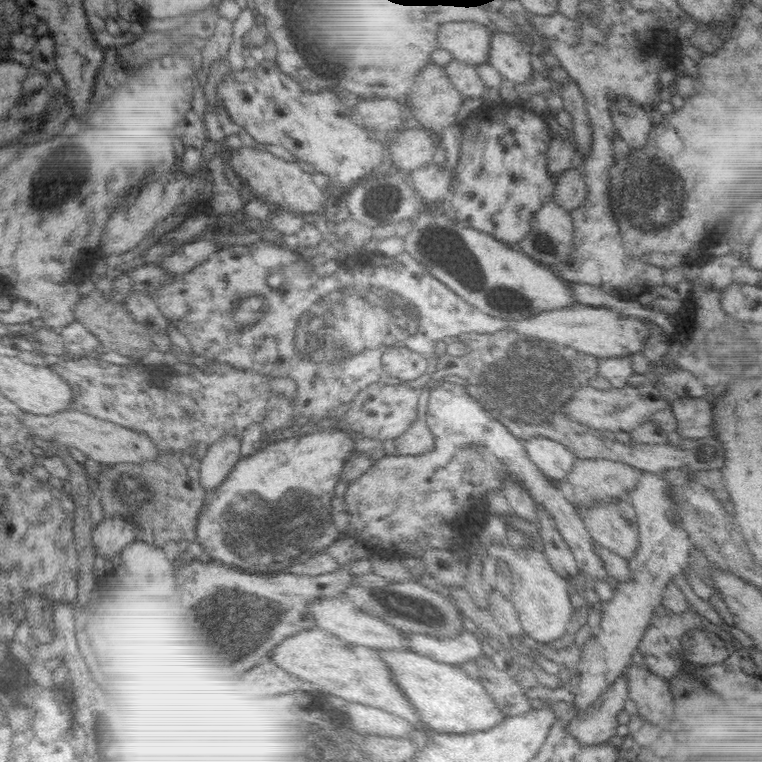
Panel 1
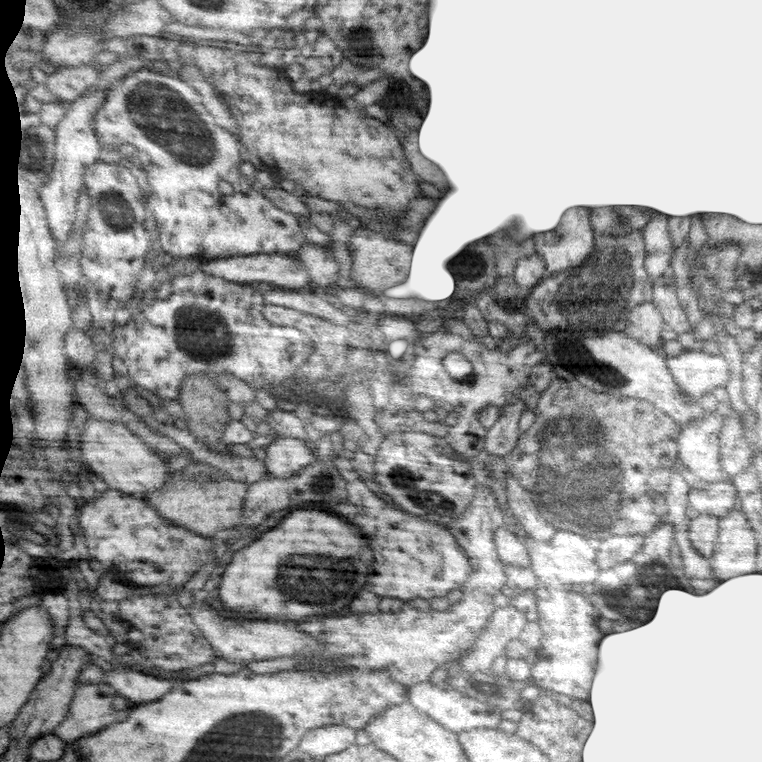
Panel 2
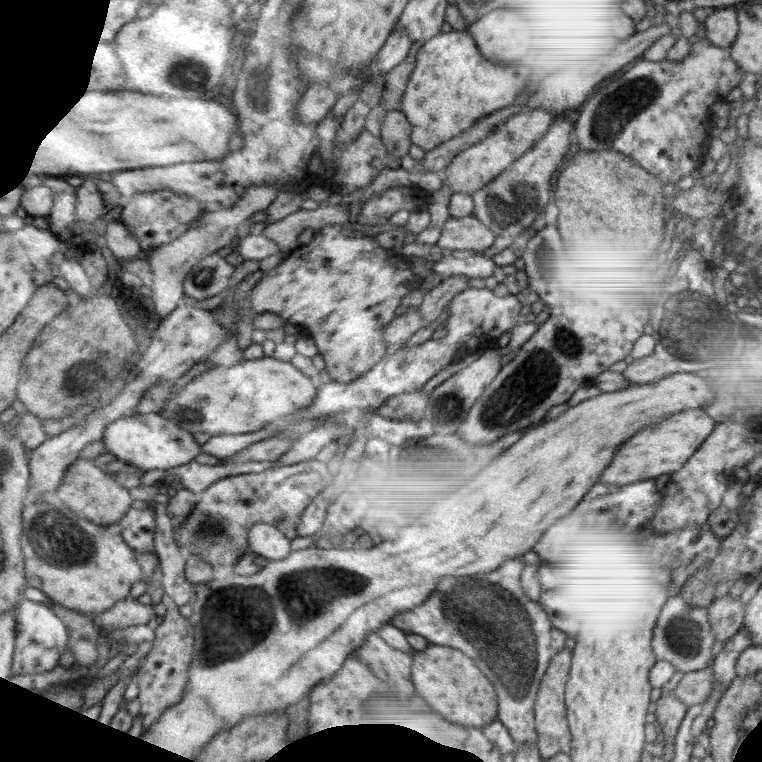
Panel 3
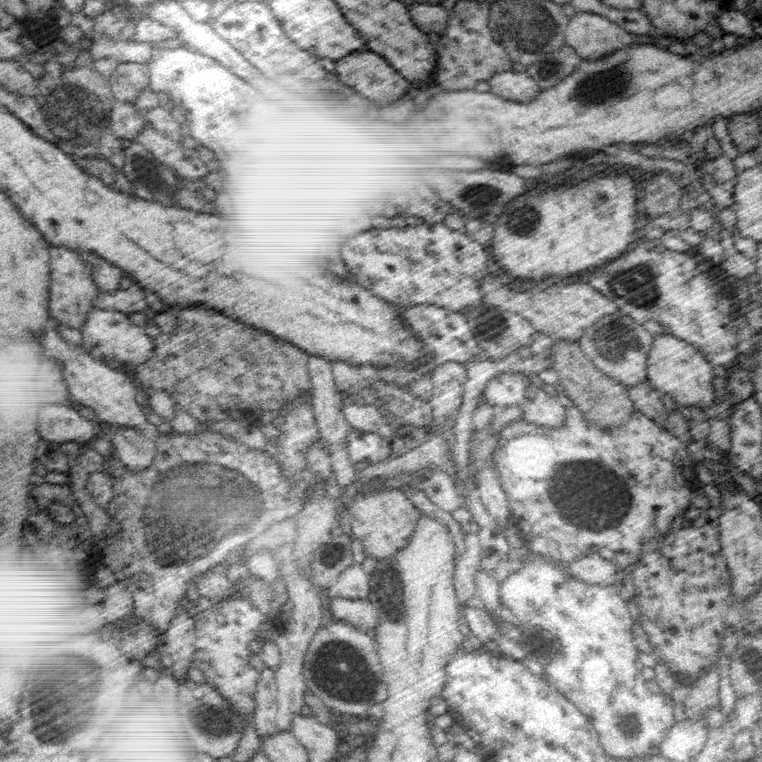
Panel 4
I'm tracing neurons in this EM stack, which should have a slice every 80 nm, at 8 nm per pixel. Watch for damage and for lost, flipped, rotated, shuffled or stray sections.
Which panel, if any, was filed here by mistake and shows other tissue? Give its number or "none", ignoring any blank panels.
3

